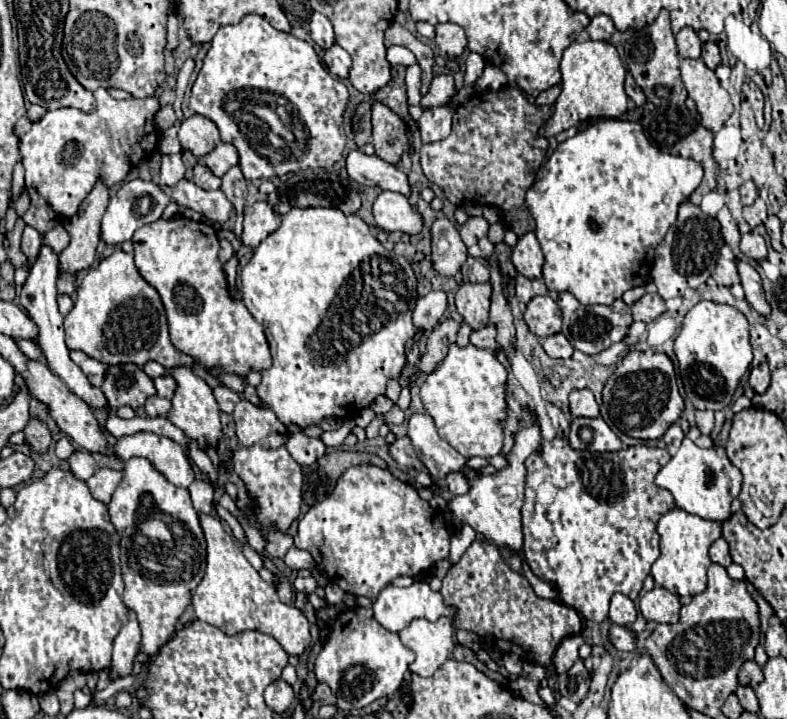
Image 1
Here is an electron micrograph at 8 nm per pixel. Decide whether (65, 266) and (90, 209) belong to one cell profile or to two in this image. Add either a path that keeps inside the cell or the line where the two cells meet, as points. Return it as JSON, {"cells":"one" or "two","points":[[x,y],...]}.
{"cells":"one","points":[[90,235]]}

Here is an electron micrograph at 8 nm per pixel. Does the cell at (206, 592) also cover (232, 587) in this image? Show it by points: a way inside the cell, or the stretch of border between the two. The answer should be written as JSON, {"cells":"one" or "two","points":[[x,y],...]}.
{"cells":"one","points":[[219,592]]}

